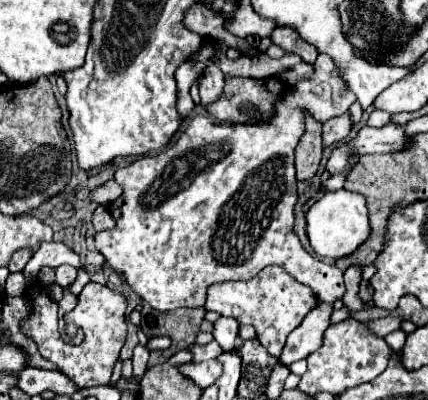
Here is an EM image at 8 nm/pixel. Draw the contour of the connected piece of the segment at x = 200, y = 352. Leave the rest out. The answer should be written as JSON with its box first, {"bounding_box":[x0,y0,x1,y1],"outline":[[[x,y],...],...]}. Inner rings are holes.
{"bounding_box":[190,341,222,361],"outline":[[[212,341],[212,343],[208,343],[208,345],[202,345],[202,347],[200,347],[200,345],[192,345],[190,351],[194,353],[194,361],[214,359],[216,355],[222,353],[222,349],[220,349],[220,345],[216,345],[216,341]]]}

